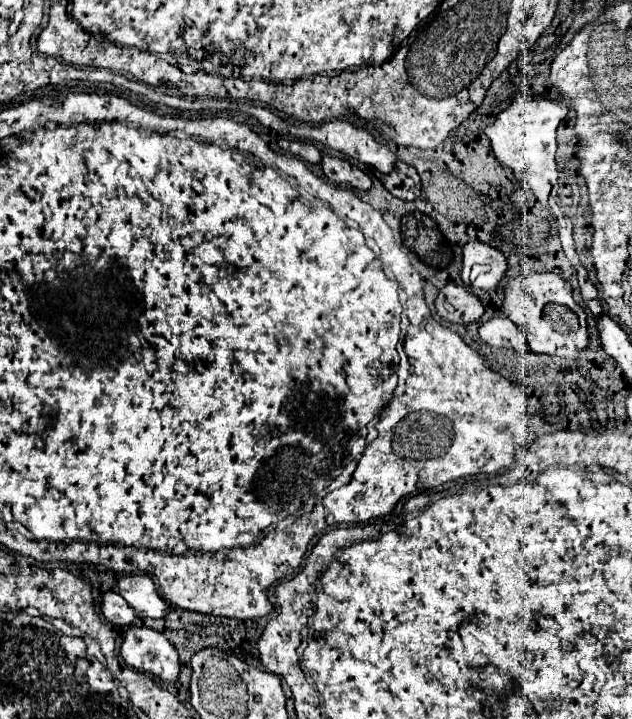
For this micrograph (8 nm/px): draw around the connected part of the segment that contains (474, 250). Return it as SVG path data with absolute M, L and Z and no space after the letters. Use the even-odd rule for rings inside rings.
M471 241L463 247L463 271L461 279L471 289L495 291L507 271L507 259L501 251L481 243Z

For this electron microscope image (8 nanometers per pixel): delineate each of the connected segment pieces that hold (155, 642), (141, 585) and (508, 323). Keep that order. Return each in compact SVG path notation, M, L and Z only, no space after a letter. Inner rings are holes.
M131 627L123 639L121 655L129 667L169 683L179 679L183 667L179 653L163 633L149 627Z
M127 575L117 581L117 591L123 599L133 605L139 613L147 617L165 617L169 613L169 605L159 597L157 587L149 575Z
M493 317L485 321L479 327L479 337L491 347L515 349L521 353L527 349L527 339L523 331L509 317Z

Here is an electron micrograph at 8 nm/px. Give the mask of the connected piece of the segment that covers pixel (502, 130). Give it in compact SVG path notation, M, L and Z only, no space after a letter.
M519 97L515 103L511 103L509 109L501 111L493 125L485 129L485 135L491 141L491 149L495 153L495 159L511 169L519 181L527 185L527 189L535 195L537 203L549 209L559 207L557 197L557 169L555 169L555 131L563 117L567 115L567 107L555 101L549 101L545 97Z

